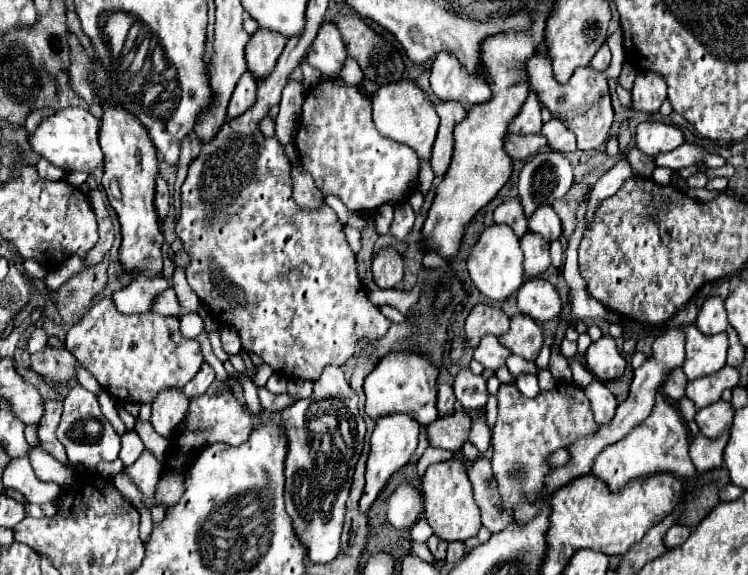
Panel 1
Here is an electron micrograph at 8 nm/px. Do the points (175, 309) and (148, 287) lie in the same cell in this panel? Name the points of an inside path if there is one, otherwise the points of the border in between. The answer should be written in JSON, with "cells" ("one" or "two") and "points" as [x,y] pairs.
{"cells":"two","points":[[153,313],[155,300],[158,299],[158,297],[162,295],[162,293],[165,292],[167,288],[170,288]]}

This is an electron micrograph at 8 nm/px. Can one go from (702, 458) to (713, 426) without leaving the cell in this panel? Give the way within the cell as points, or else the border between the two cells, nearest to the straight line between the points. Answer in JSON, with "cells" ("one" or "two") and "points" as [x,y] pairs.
{"cells":"two","points":[[701,433],[708,439],[714,440],[715,438],[720,438],[726,431],[730,431]]}

